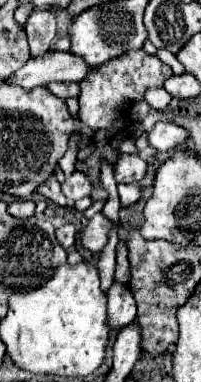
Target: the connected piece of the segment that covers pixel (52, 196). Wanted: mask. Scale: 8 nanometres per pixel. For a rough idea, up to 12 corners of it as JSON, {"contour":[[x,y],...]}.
{"contour":[[56,176],[40,184],[36,192],[48,200],[66,206]]}

